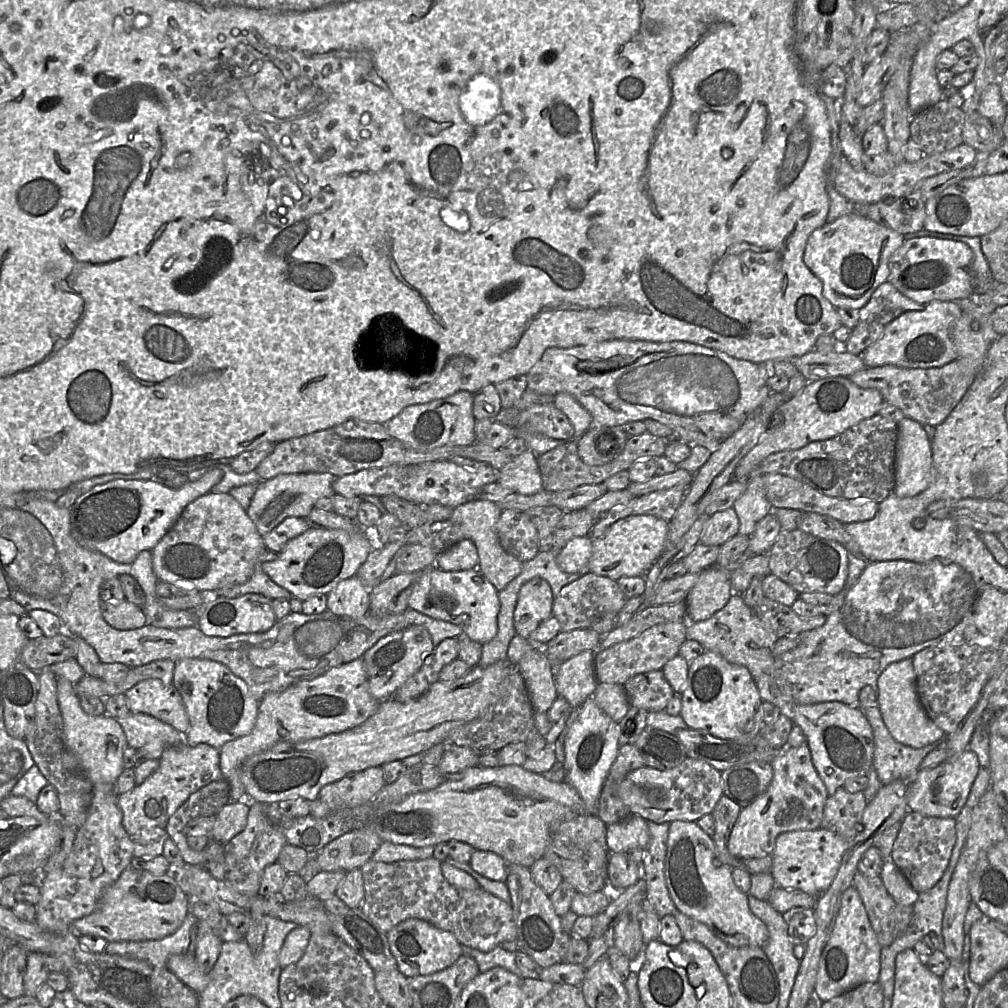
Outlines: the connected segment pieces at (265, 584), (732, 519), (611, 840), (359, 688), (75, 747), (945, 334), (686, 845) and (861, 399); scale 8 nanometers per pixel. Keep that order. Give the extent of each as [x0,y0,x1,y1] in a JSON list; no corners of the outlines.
[[218,550,292,601],[700,508,739,546],[606,814,650,853],[219,658,380,801],[57,677,127,785],[861,300,962,368],[665,822,769,948],[733,377,883,481]]

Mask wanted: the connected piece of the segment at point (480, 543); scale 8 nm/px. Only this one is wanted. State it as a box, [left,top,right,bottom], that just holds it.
[449,499,524,592]

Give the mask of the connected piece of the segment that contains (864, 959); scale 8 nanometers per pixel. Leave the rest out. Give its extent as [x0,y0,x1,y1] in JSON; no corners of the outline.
[815,885,882,1002]

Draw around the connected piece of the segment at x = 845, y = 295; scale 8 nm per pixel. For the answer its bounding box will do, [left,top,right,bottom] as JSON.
[803,211,904,310]

